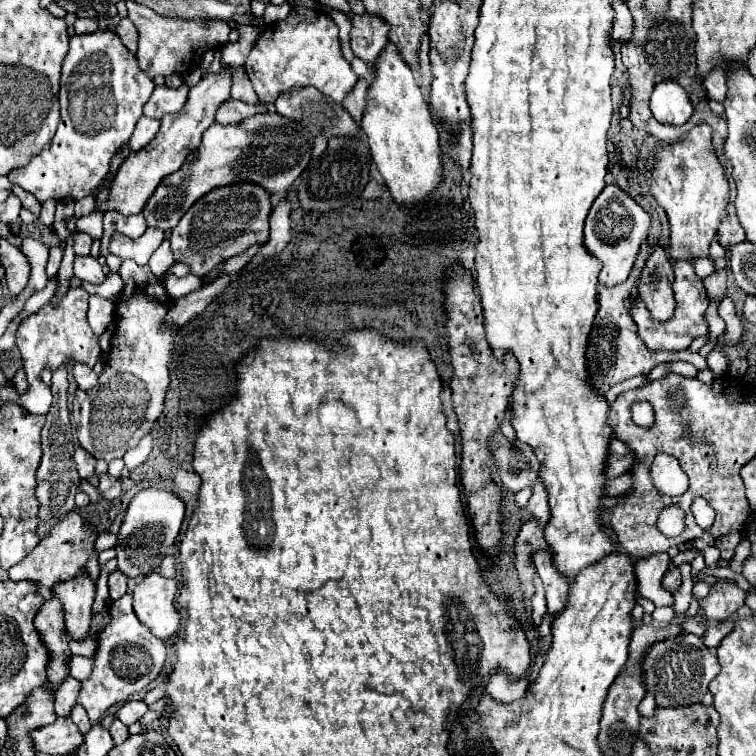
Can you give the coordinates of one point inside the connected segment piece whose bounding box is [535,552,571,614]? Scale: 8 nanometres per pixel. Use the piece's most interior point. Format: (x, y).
(557, 587)

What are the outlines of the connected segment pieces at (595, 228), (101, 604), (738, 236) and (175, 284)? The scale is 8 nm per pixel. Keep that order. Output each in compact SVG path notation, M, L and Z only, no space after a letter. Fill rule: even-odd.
M615 184L603 188L601 196L593 202L589 216L585 220L585 240L583 240L587 252L591 252L591 256L601 260L603 264L599 284L615 286L629 278L629 272L635 264L635 256L649 234L649 224L651 224L649 214L627 192L623 192Z
M113 558L111 562L107 562L105 568L101 568L101 576L97 580L97 598L93 604L93 616L91 616L91 636L97 638L103 628L109 624L109 610L107 606L111 604L109 600L109 588L107 588L107 574L113 572L117 568L117 560Z
M729 194L729 204L727 204L727 216L723 218L723 222L719 224L719 242L721 246L729 248L741 240L745 240L745 232L735 216L735 206L733 206L733 194Z
M187 274L183 278L177 278L177 276L167 276L167 294L171 298L183 298L187 296L189 292L201 288L201 278L193 276L193 274Z

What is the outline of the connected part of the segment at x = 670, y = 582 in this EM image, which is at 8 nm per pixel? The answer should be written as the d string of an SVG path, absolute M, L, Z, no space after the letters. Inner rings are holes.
M679 570L667 572L667 574L663 576L663 580L661 580L661 586L663 586L663 590L675 594L675 592L681 588L681 574L679 574Z

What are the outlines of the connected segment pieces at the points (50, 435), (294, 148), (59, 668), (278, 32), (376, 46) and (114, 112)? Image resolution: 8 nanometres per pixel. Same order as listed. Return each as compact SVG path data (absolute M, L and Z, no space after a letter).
M67 364L63 368L53 370L53 406L47 412L47 420L41 432L41 444L43 444L43 458L41 466L37 470L37 500L41 502L39 506L39 518L41 522L51 522L61 516L65 516L69 510L75 508L75 492L81 482L81 478L75 472L75 462L73 462L73 452L75 452L75 440L73 440L73 424L69 420L69 410L67 410Z
M263 112L231 126L215 122L211 124L211 128L207 128L207 132L203 132L203 140L197 148L195 160L185 162L183 168L163 178L157 190L147 200L147 206L143 208L147 226L161 230L175 228L183 214L195 204L195 200L215 188L221 188L221 184L227 186L247 180L259 184L269 194L285 194L307 168L311 160L311 148L313 134L301 124L287 120L279 114Z
M57 596L47 600L39 614L35 616L35 628L41 634L41 640L51 652L51 662L49 662L49 680L59 686L67 676L69 676L69 644L65 636L65 624L63 624L63 606L59 604Z
M295 6L285 20L263 30L247 56L245 72L263 102L275 102L281 92L295 86L313 86L341 104L357 82L357 74L341 54L337 24L323 12L301 6Z
M351 16L351 50L357 58L365 62L375 62L379 52L385 48L387 40L387 24L379 20L379 16Z
M97 30L83 36L73 36L69 42L69 52L63 60L63 72L61 72L61 90L59 90L59 106L61 106L61 122L53 136L51 148L43 150L41 154L35 154L29 164L15 168L9 172L9 180L29 194L33 194L39 202L45 202L49 198L85 198L91 194L93 188L101 182L101 178L109 170L109 160L115 156L115 152L121 148L123 142L127 142L133 134L133 128L137 120L143 116L143 106L151 98L151 92L155 90L153 78L149 78L137 64L135 54L123 46L119 36L109 30Z

